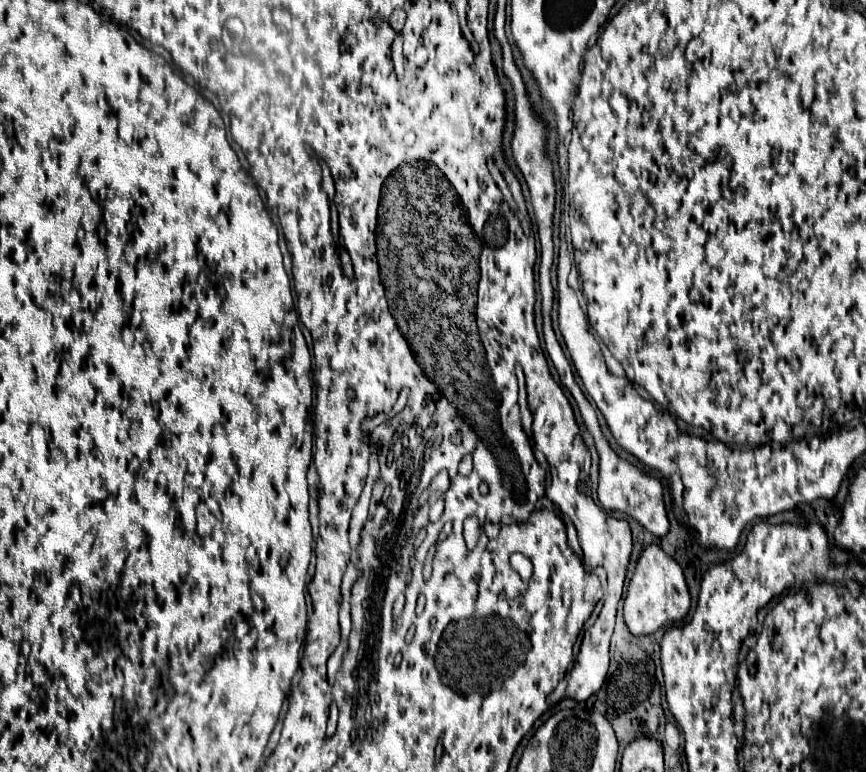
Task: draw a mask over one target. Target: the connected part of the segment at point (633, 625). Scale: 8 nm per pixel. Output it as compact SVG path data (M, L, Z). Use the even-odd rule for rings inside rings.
M647 545L641 557L637 559L625 597L623 617L629 631L633 635L651 635L661 627L683 621L689 613L689 607L691 607L691 597L679 563L673 557L669 557L661 547Z

